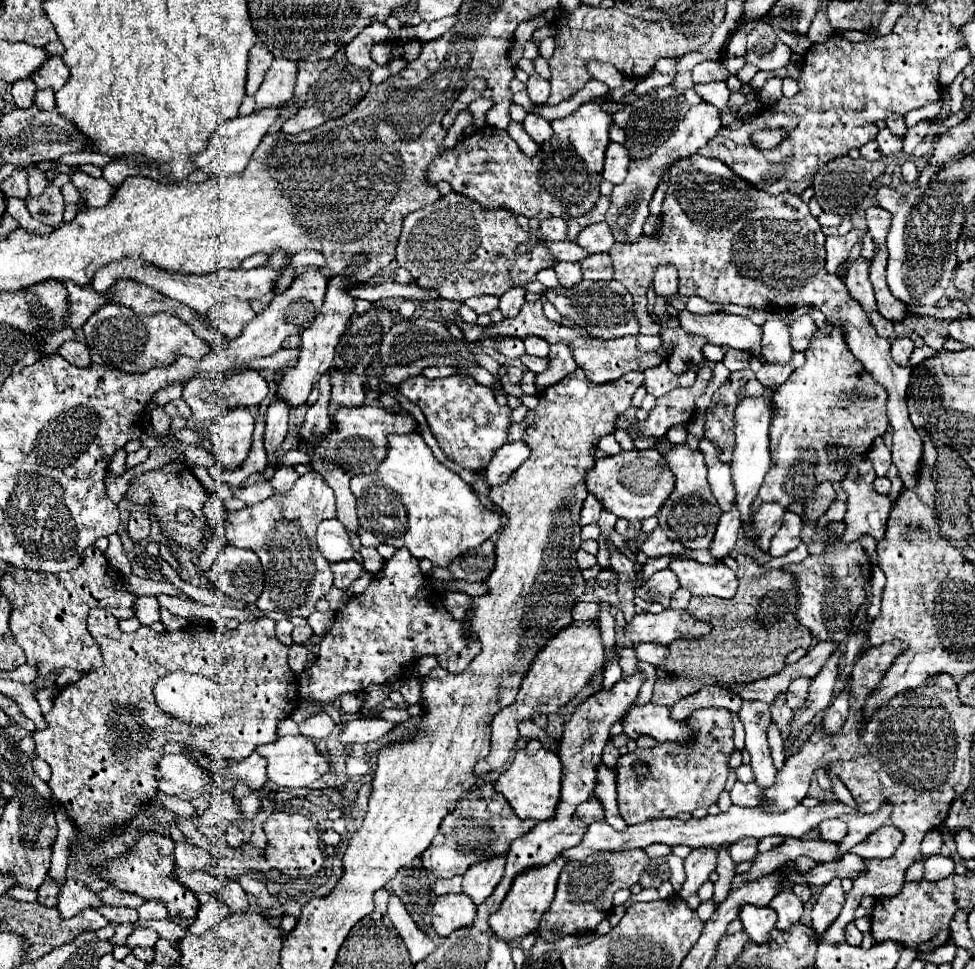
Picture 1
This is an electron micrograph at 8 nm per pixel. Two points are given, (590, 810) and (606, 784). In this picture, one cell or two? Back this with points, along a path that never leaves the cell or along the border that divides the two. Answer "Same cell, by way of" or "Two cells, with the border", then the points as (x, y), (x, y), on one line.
Two cells, with the border (594, 796), (598, 798), (599, 803), (601, 803), (602, 805), (604, 811), (604, 820)

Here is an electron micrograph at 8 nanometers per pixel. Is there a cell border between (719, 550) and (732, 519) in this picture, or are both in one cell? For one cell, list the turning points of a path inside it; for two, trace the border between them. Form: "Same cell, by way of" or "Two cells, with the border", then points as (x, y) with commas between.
Same cell, by way of (728, 535)

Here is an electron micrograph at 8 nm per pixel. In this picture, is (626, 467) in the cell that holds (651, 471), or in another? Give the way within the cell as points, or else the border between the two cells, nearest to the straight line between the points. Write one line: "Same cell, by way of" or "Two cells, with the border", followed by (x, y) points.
Same cell, by way of (637, 474)

